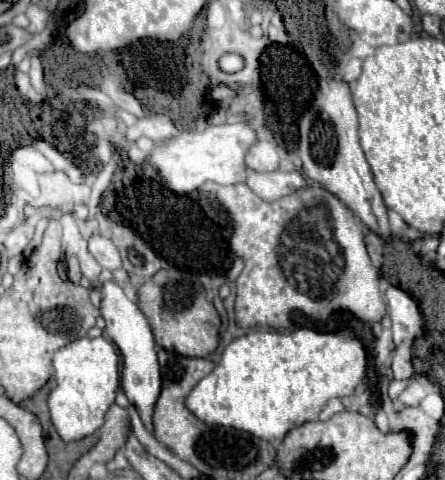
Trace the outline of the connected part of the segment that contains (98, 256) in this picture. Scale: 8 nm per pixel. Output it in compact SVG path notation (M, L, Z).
M95 235L95 237L89 239L89 253L95 257L95 261L103 269L113 271L113 269L121 267L121 257L119 257L117 247L109 239L105 239L101 235Z

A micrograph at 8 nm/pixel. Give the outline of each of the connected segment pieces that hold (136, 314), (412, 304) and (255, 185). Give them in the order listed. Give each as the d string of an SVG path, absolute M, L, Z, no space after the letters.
M107 281L103 285L103 301L101 301L101 315L105 319L105 333L111 343L117 345L121 359L123 359L123 369L121 369L121 389L127 395L129 403L135 405L139 417L143 419L145 427L153 431L151 425L151 415L155 401L161 391L161 373L159 373L159 363L157 363L157 351L155 351L155 339L151 333L151 327L137 307L137 303L129 301L123 293L123 289L115 281Z
M387 285L385 289L385 299L389 307L389 317L391 317L391 331L393 331L393 341L395 345L403 341L413 341L417 335L425 331L425 321L419 311L419 303L399 287Z
M247 169L247 187L259 195L265 201L275 201L283 195L289 195L297 189L305 189L307 183L299 171L269 171L269 173L259 173L253 169Z

